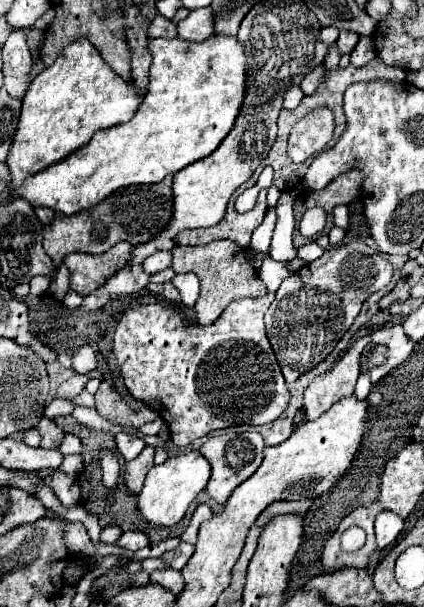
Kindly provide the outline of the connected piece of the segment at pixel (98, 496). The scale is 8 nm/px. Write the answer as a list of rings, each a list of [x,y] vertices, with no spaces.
[[[57,416],[53,418],[53,422],[57,422],[57,426],[61,426],[61,430],[65,432],[71,432],[75,434],[81,444],[83,444],[83,458],[85,458],[85,468],[83,472],[77,476],[77,484],[81,488],[81,506],[99,518],[99,526],[105,528],[105,526],[119,526],[121,530],[141,530],[145,532],[145,522],[143,518],[137,514],[137,510],[133,508],[133,496],[127,492],[125,484],[117,484],[117,488],[107,488],[103,482],[101,482],[101,454],[105,452],[105,446],[107,442],[113,442],[115,436],[113,434],[107,434],[107,432],[95,432],[91,428],[85,428],[81,426],[79,422],[75,422],[73,416]]]

